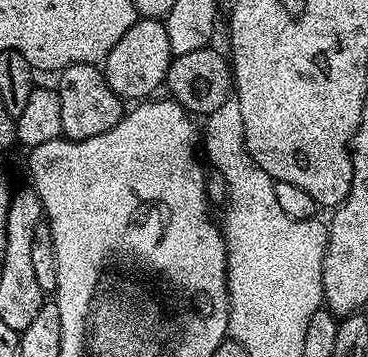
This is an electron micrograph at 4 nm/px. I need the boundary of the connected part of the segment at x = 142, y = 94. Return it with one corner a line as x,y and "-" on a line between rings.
139,18
134,25
112,46
104,61
104,75
108,86
124,102
142,102
153,97
157,88
166,82
170,69
172,53
169,46
168,30
165,23
158,18

